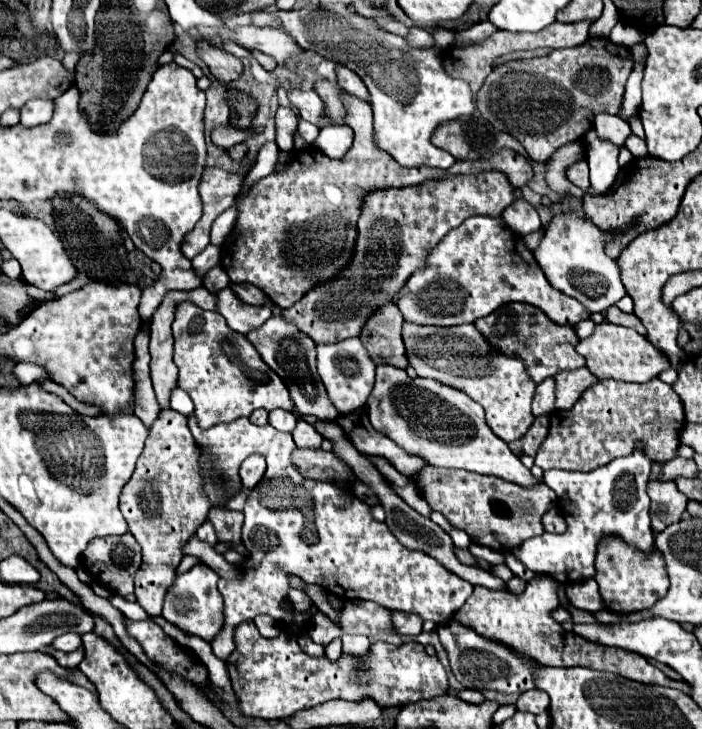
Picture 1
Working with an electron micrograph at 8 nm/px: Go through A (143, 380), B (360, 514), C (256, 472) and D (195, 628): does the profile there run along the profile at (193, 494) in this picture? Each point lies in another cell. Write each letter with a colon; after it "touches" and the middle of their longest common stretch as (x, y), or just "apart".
A: touches (156, 419)
B: touches (190, 430)
C: apart
D: touches (166, 593)

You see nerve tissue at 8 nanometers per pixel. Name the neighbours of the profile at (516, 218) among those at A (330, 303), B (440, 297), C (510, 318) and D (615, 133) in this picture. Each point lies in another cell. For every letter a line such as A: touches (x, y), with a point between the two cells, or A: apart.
A: touches (508, 206)
B: touches (510, 227)
C: apart
D: apart

